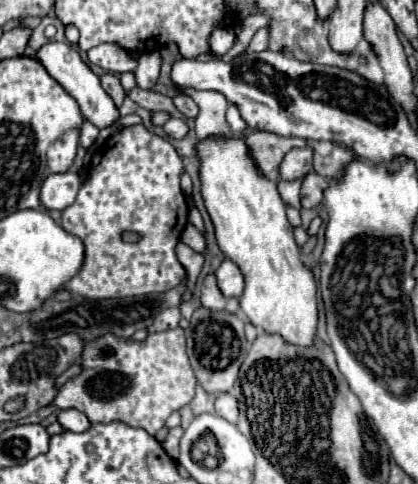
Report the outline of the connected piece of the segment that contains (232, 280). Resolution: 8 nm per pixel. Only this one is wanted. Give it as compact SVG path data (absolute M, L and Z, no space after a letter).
M225 258L221 262L221 266L215 270L215 278L225 298L239 298L243 294L243 274L231 260Z

